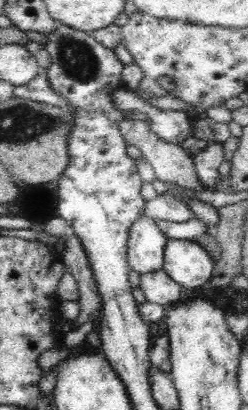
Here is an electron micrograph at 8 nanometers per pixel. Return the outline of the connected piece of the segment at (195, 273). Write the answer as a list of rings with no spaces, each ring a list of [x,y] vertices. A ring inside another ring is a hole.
[[[167,239],[163,270],[184,290],[196,290],[211,282],[214,261],[198,242]]]

